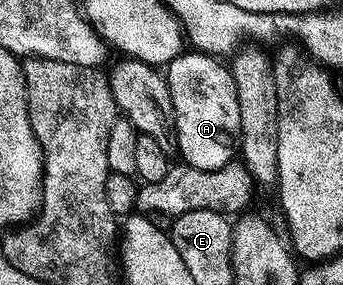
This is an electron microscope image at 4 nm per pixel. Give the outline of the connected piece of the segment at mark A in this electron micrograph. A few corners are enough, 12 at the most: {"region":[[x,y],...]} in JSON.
{"region":[[184,51],[166,65],[182,163],[236,159],[237,86],[222,59]]}

